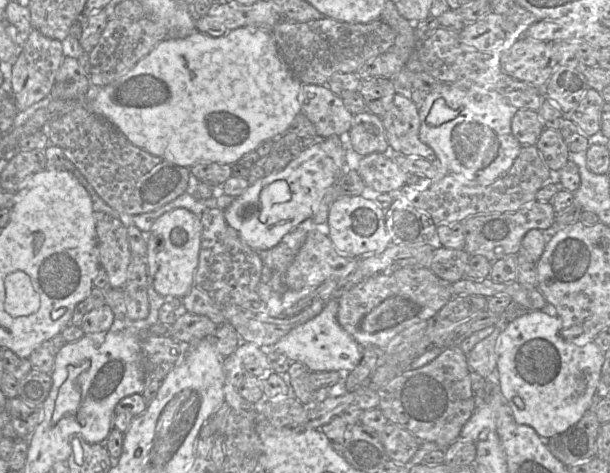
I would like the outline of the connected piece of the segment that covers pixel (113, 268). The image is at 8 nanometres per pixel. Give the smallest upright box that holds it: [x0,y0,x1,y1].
[94,211,132,289]

